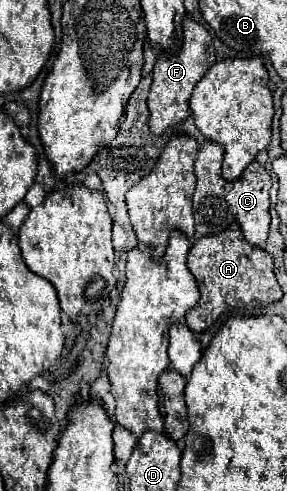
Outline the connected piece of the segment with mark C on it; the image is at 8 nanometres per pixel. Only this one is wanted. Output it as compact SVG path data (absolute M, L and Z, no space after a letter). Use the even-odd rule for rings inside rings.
M205 142L199 148L199 156L195 160L195 176L197 176L197 188L193 194L193 214L195 214L195 238L207 236L207 234L219 234L223 232L231 222L239 222L241 230L249 244L263 246L267 240L271 216L269 216L269 188L271 188L271 176L269 172L253 160L243 174L227 182L221 176L221 162L223 162L223 146L217 142Z

